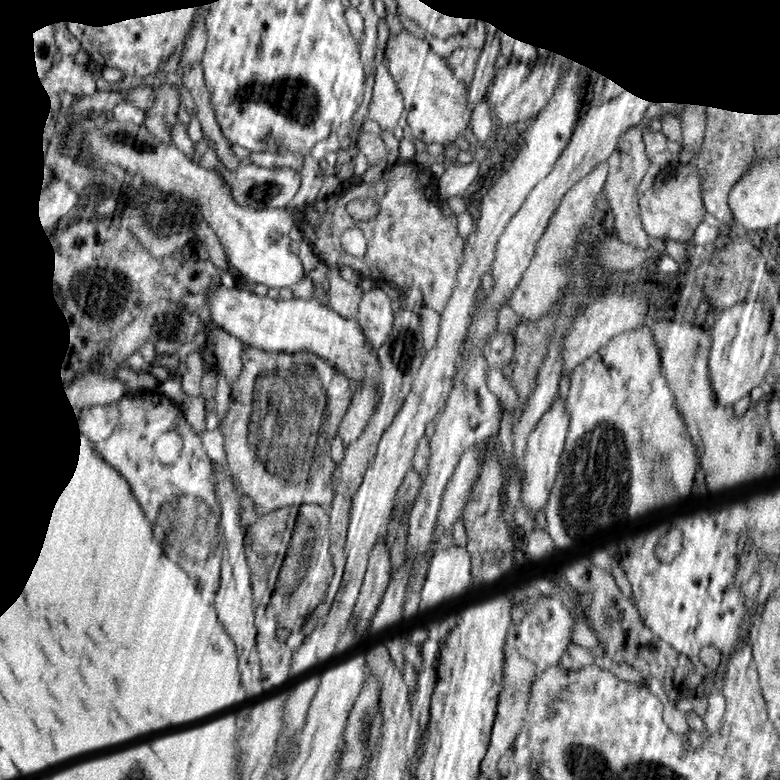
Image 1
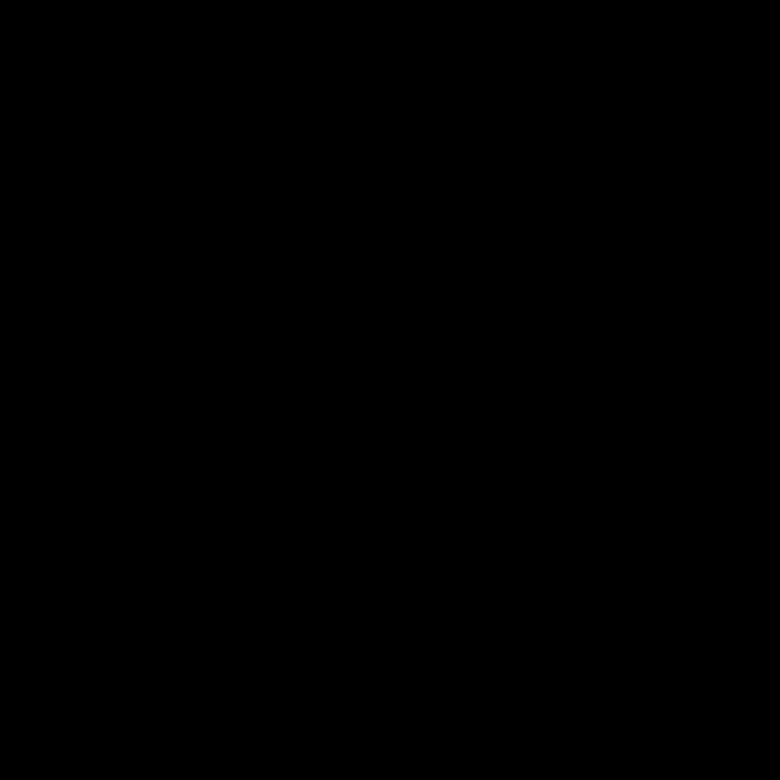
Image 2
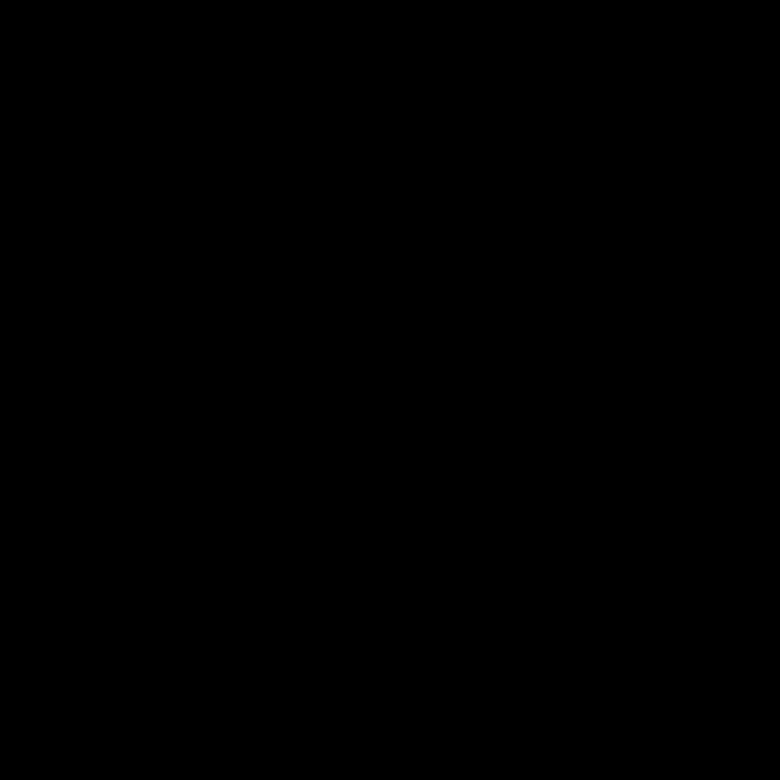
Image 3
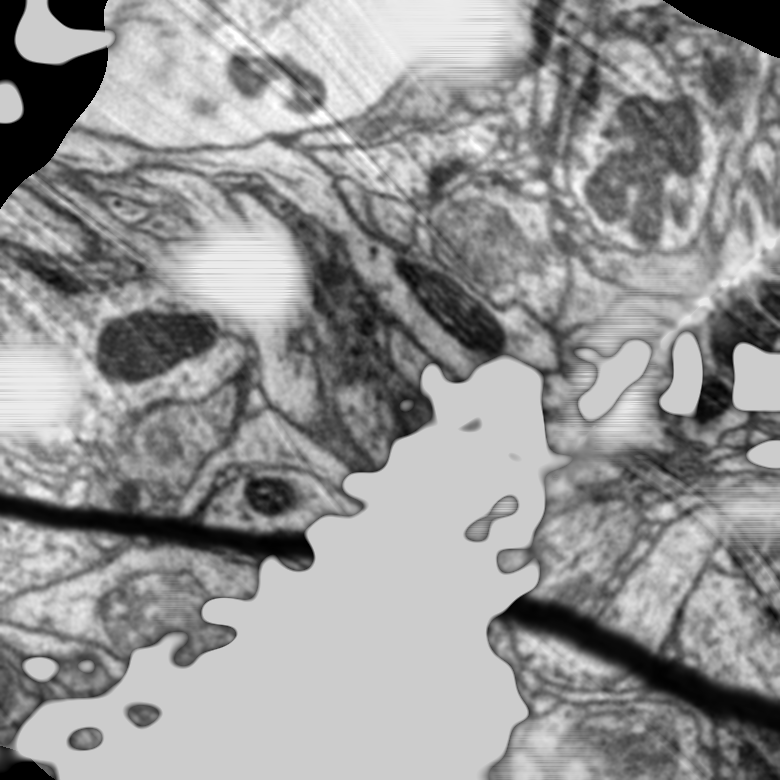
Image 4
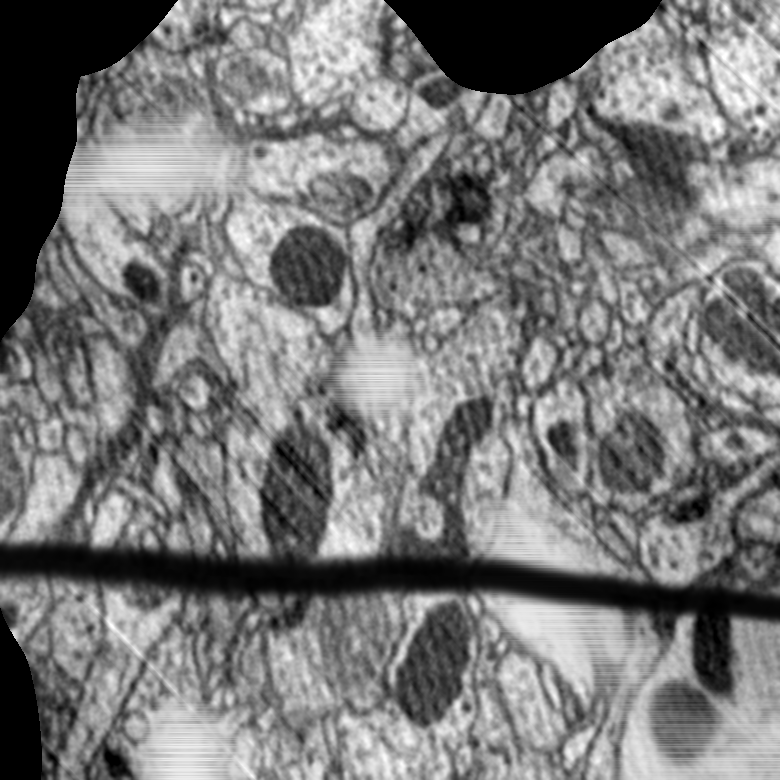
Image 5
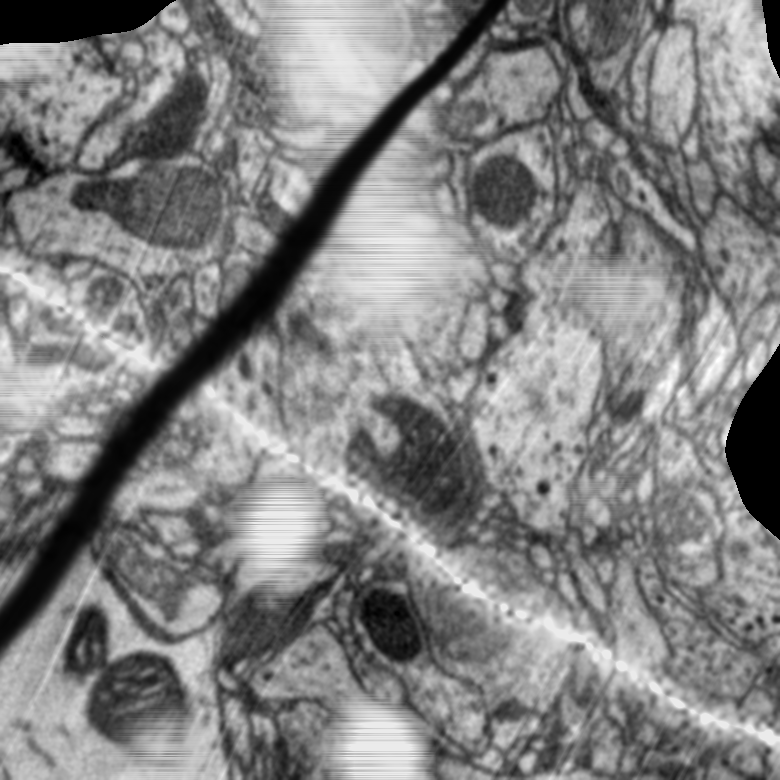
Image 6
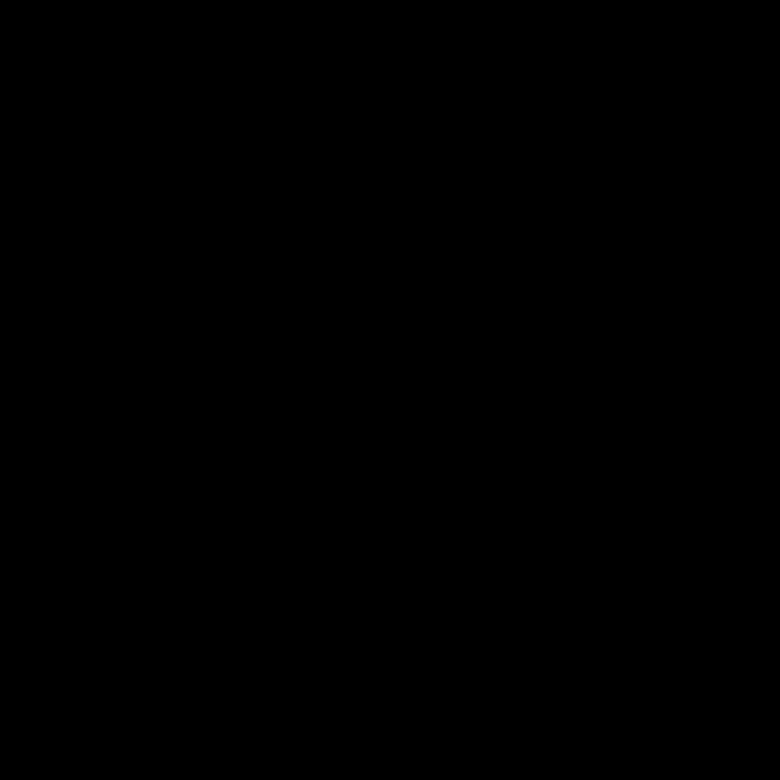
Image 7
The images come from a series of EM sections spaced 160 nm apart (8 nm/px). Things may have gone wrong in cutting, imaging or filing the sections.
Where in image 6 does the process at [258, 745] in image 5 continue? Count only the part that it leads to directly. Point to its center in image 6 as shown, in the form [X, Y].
[606, 741]

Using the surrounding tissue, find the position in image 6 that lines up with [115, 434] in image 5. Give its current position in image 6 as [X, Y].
[713, 331]

